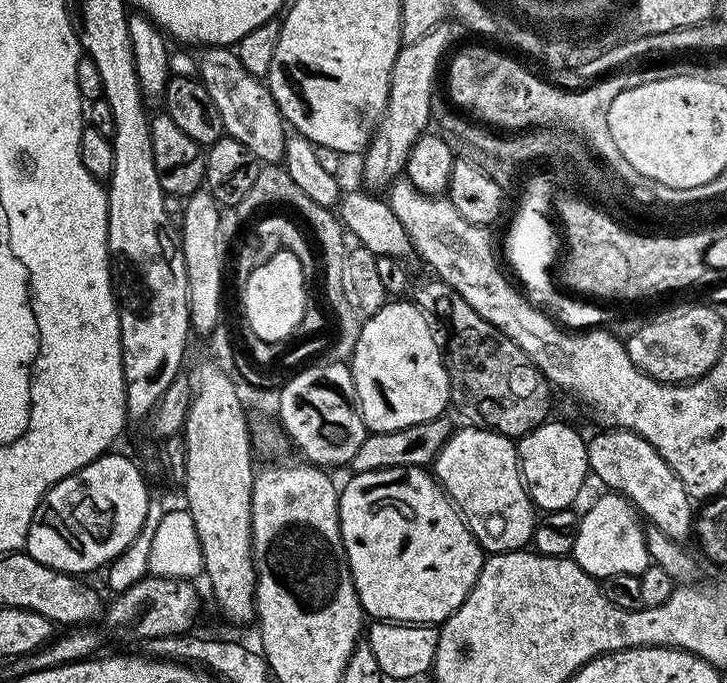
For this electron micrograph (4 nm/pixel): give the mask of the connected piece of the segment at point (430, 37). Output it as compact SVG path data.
M440 25L425 37L418 38L417 42L404 44L394 60L387 108L363 153L363 183L369 189L382 190L391 185L403 173L409 150L416 144L417 138L429 129L436 72L450 40L448 27Z

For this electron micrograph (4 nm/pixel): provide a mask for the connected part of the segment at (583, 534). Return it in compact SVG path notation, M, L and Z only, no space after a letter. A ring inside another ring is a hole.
M623 494L600 496L580 518L578 542L572 556L582 571L597 578L614 574L639 576L649 566L648 551L644 541L644 524L631 500Z

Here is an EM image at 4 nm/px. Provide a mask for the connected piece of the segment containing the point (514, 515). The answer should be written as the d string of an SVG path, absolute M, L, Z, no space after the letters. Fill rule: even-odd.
M457 427L440 448L430 468L449 500L460 510L468 529L485 553L519 552L532 542L537 509L520 477L520 453L513 437L488 428Z

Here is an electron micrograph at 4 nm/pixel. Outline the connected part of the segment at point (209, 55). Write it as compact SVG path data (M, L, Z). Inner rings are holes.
M204 46L194 57L198 78L206 86L214 106L218 106L225 133L242 142L242 146L246 146L246 150L250 150L250 154L254 154L265 165L280 164L284 159L286 138L290 132L267 83L261 77L250 74L231 47Z

